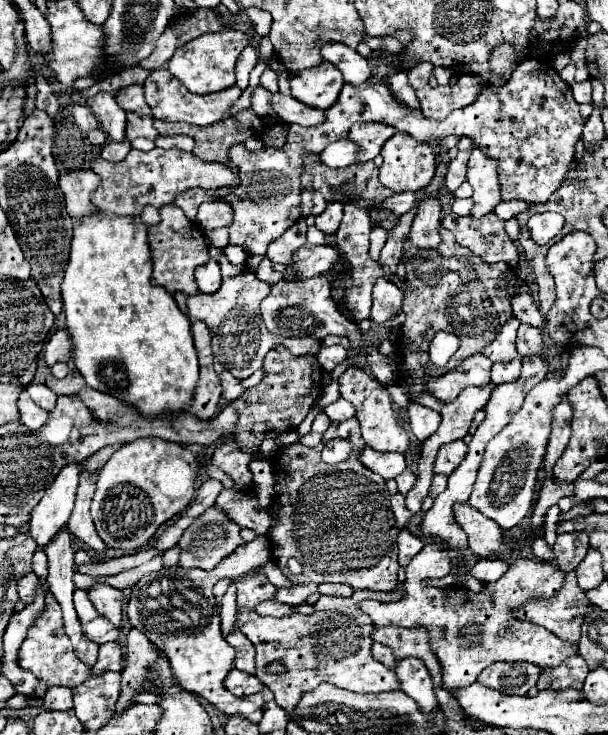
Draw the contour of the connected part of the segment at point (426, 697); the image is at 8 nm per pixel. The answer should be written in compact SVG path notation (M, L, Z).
M415 657L401 659L397 663L397 675L401 681L403 693L407 693L419 707L423 707L423 711L427 711L427 715L431 715L431 711L435 711L435 707L439 707L435 693L433 693L431 675L421 659L415 659Z

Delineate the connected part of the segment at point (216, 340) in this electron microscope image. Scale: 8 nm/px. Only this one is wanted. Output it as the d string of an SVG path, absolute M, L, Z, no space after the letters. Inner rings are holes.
M223 255L219 259L223 283L219 291L215 293L195 293L187 297L187 309L189 317L201 319L209 325L211 331L211 345L213 345L213 357L231 371L237 379L247 379L253 371L257 371L263 365L263 359L269 349L277 345L285 345L293 355L317 355L321 349L321 343L317 339L305 337L305 339L283 339L277 335L271 335L259 317L259 303L263 297L269 295L269 285L255 279L255 275L247 267L239 267L229 263L229 259Z

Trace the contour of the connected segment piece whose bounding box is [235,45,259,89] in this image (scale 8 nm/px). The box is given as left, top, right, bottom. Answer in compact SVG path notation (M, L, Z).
M247 45L247 47L241 51L239 61L237 61L237 67L235 67L237 85L239 85L241 89L245 89L245 87L249 85L249 73L251 73L251 69L255 67L257 59L259 59L259 57L257 57L257 51L255 51L253 45Z

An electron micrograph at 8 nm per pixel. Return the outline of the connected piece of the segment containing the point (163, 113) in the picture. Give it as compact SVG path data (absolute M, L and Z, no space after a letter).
M155 69L149 73L149 77L145 79L145 101L151 107L151 115L163 121L185 121L185 123L193 123L193 125L213 125L217 121L221 121L225 117L225 113L231 111L231 107L239 101L241 97L241 89L237 85L217 91L217 93L209 93L209 95L193 95L187 93L185 87L181 83L177 83L175 77L171 77L171 73L167 69Z

